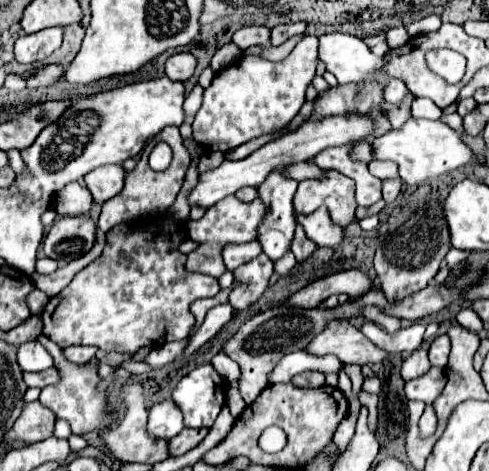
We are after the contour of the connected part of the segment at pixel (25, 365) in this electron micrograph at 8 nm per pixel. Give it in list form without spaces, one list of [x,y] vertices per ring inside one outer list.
[[[39,342],[21,344],[17,360],[19,360],[21,370],[25,370],[25,372],[41,372],[41,370],[47,370],[53,366],[51,354]]]

